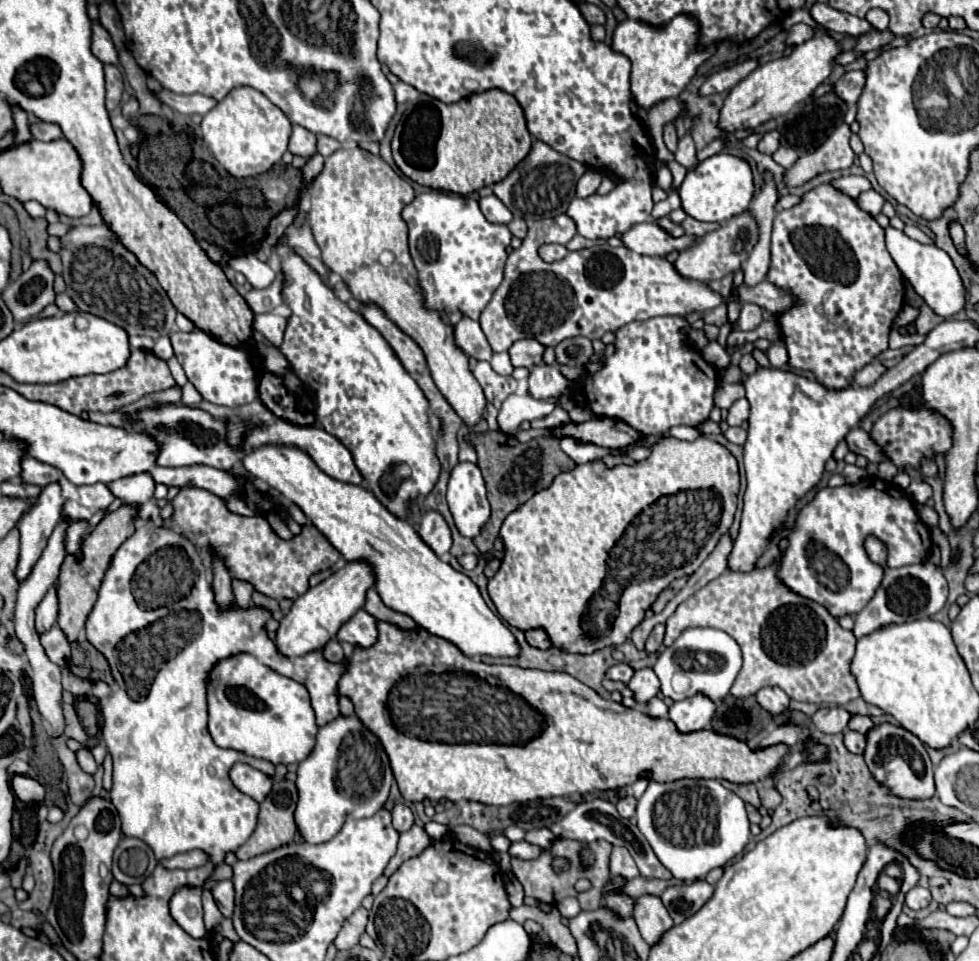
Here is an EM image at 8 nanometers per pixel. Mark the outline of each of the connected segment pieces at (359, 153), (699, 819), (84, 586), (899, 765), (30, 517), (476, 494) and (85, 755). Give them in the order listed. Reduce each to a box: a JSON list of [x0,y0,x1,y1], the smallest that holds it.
[[309,146,487,426],[637,780,749,882],[57,506,137,642],[865,722,935,798],[17,482,63,580],[447,462,491,538],[75,748,97,775]]

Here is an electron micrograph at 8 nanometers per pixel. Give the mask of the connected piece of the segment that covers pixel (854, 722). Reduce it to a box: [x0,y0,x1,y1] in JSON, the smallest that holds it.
[847,714,873,734]

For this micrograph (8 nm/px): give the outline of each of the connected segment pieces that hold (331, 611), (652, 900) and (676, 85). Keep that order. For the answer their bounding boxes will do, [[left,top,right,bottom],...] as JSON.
[[275,560,375,658],[633,894,673,944],[611,14,715,110]]

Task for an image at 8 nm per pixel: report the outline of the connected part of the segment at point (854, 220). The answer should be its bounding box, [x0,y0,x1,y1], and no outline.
[767,184,905,390]

